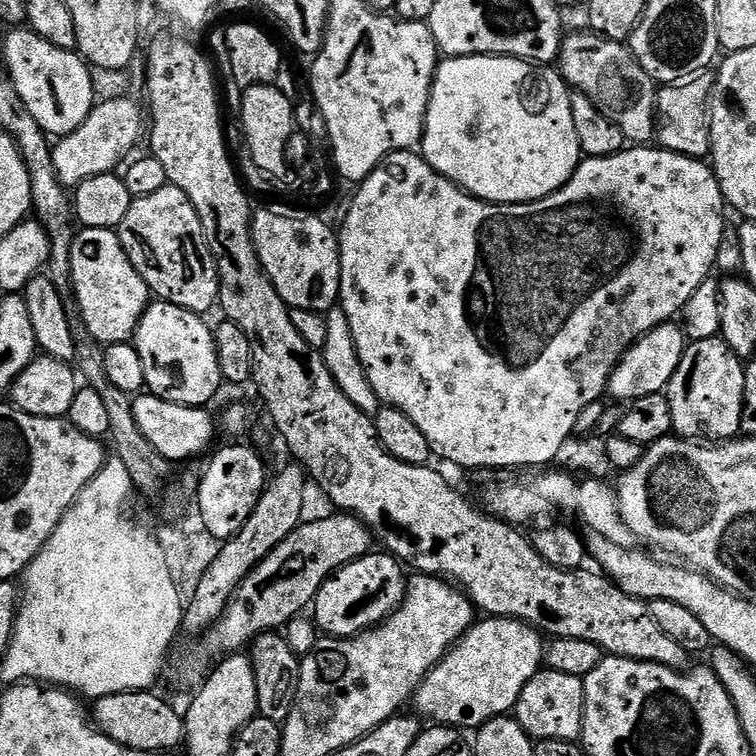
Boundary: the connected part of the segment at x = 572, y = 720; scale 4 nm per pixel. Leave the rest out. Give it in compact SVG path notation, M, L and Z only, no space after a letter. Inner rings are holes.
M551 670L536 673L526 686L519 689L514 700L516 721L523 726L533 741L579 741L584 717L584 681L574 674L562 674Z

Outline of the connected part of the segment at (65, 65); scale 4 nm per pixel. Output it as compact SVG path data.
M16 26L9 32L12 33L4 40L2 64L7 68L14 86L18 86L18 95L22 97L22 102L26 102L26 110L34 114L34 122L38 122L38 126L42 126L42 130L52 138L68 136L76 132L78 126L86 122L98 100L96 88L92 85L93 69L75 51L46 42L46 38L42 38L27 26Z

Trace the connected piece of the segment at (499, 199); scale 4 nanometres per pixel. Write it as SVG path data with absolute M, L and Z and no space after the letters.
M450 56L441 59L439 66L436 67L436 77L432 83L432 93L424 123L422 155L435 172L442 174L447 180L480 200L489 200L492 204L529 204L546 198L557 192L571 178L582 159L578 134L574 130L572 92L569 85L555 67L541 66L527 60L516 60L512 56Z

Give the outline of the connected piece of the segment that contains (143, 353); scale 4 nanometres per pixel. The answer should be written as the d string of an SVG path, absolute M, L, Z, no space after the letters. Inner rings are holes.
M157 299L136 327L134 343L138 358L142 358L142 370L147 391L166 402L181 404L187 408L202 408L211 405L211 400L220 392L218 350L213 329L203 315L191 312L182 306Z

